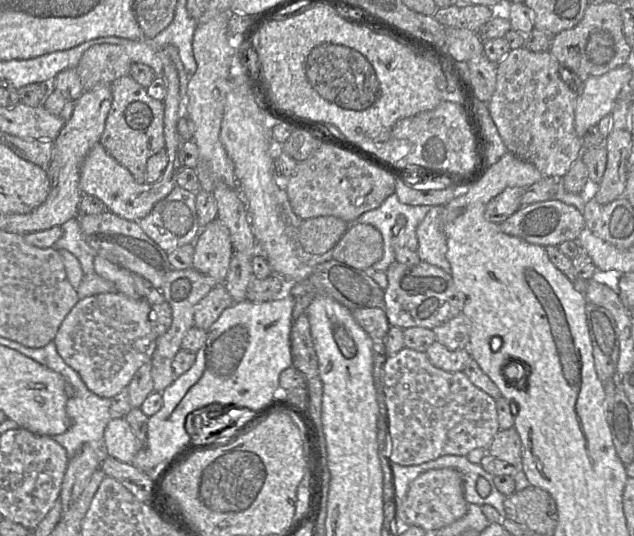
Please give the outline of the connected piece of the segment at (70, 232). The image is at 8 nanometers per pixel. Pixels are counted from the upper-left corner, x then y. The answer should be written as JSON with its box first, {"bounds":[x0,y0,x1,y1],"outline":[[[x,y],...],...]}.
{"bounds":[52,217,96,275],"outline":[[[78,217],[72,218],[62,224],[63,235],[52,246],[58,250],[66,250],[73,254],[79,261],[84,275],[94,274],[94,257],[96,252],[85,241]]]}

